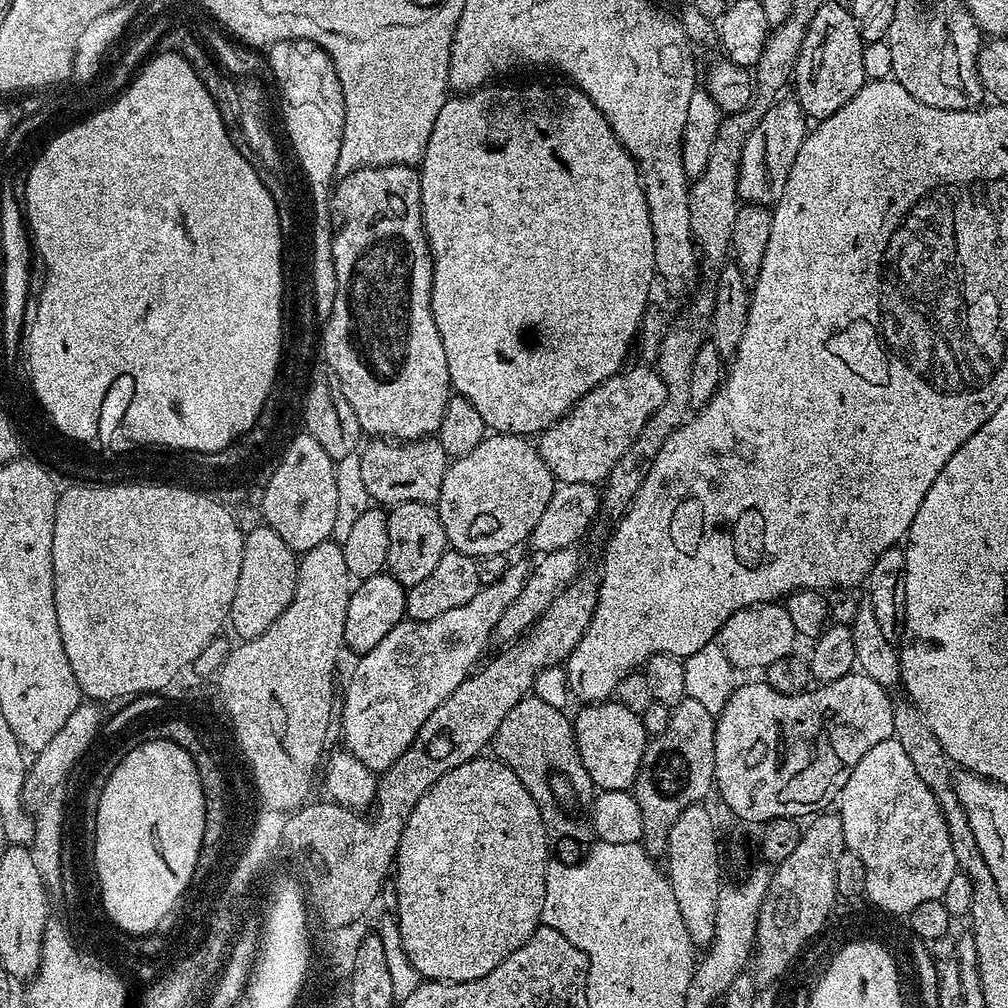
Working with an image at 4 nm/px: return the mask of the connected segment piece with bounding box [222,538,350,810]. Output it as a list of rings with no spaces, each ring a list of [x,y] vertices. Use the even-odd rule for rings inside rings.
[[[329,538],[324,540],[318,546],[314,546],[308,552],[303,553],[299,557],[298,567],[296,570],[296,589],[292,595],[292,601],[286,606],[286,610],[282,610],[282,614],[278,614],[278,618],[269,628],[262,634],[258,634],[252,640],[245,640],[237,643],[235,647],[229,651],[226,658],[226,674],[222,676],[222,694],[228,696],[228,709],[232,711],[232,716],[236,716],[236,729],[240,740],[244,740],[244,749],[248,751],[248,756],[252,756],[252,768],[256,780],[260,780],[260,789],[264,791],[264,798],[268,806],[275,810],[295,810],[309,799],[308,796],[312,792],[312,783],[317,783],[318,769],[322,764],[322,756],[320,760],[320,751],[324,748],[324,743],[328,740],[328,727],[334,724],[334,708],[332,712],[332,695],[336,692],[336,680],[332,675],[336,672],[336,663],[340,660],[340,652],[342,653],[342,645],[344,643],[344,625],[346,624],[346,616],[344,615],[344,606],[348,604],[350,595],[350,577],[346,570],[346,558],[344,557],[344,549],[339,543]]]

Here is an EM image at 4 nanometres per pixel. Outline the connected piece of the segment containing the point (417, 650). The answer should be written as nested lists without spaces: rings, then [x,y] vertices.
[[[509,563],[502,578],[498,578],[492,584],[480,587],[478,594],[470,598],[462,606],[454,606],[446,610],[446,614],[438,614],[438,618],[429,620],[401,620],[374,650],[363,653],[356,664],[356,669],[352,672],[352,677],[348,680],[348,689],[344,692],[344,709],[338,712],[338,728],[344,731],[343,747],[362,762],[369,771],[381,774],[388,767],[393,766],[398,758],[414,742],[418,730],[422,730],[422,722],[458,690],[458,686],[463,680],[473,675],[477,667],[476,659],[480,656],[480,651],[488,644],[493,637],[498,618],[502,618],[502,610],[522,594],[522,586],[526,586],[530,575],[529,565]]]

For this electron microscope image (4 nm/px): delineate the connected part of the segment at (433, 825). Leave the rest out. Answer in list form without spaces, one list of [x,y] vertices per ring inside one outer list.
[[[477,758],[466,762],[462,766],[454,766],[446,774],[442,774],[442,778],[438,778],[438,782],[434,782],[434,786],[430,786],[430,790],[426,790],[426,794],[422,794],[422,798],[418,798],[418,802],[414,806],[414,814],[410,814],[410,818],[406,822],[406,830],[402,830],[402,838],[400,845],[396,851],[396,858],[394,861],[394,883],[397,890],[397,908],[394,913],[395,919],[400,919],[400,948],[399,951],[403,953],[414,966],[414,970],[424,980],[441,980],[447,984],[454,982],[470,982],[474,978],[482,978],[482,974],[490,974],[490,970],[494,970],[494,966],[498,966],[498,962],[502,962],[506,958],[510,958],[510,954],[514,954],[514,950],[518,950],[518,946],[522,946],[530,938],[530,934],[534,934],[534,930],[539,928],[542,921],[540,915],[542,914],[542,901],[546,899],[546,870],[550,863],[550,845],[548,842],[548,835],[544,829],[542,822],[542,814],[538,814],[538,806],[534,802],[534,798],[530,798],[530,794],[526,790],[526,786],[522,786],[522,782],[518,782],[518,774],[514,774],[512,768],[507,768],[501,760],[495,758]]]

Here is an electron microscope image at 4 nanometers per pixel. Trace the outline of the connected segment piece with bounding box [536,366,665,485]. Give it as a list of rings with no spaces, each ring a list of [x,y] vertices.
[[[644,366],[630,368],[616,373],[594,390],[590,390],[590,393],[584,395],[566,415],[537,437],[536,445],[539,453],[559,483],[586,482],[597,485],[606,480],[618,459],[628,452],[642,426],[651,418],[654,410],[665,401],[665,384],[655,369]]]

